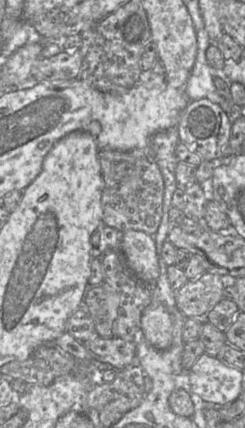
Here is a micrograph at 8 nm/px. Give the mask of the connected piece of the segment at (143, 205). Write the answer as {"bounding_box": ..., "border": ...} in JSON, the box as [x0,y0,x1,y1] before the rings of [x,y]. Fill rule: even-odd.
{"bounding_box":[98,150,164,237],"border":[[[99,150],[98,158],[104,182],[103,224],[121,233],[137,230],[154,237],[163,215],[164,180],[149,152]]]}

